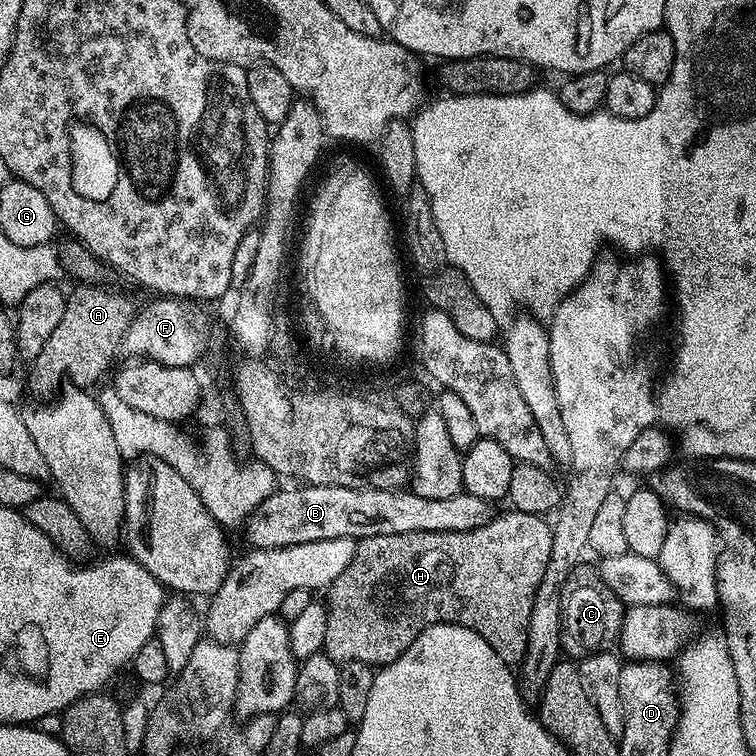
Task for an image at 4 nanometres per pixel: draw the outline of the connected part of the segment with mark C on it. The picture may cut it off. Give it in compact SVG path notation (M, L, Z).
M577 566L570 574L570 578L562 589L564 617L560 627L560 642L563 651L572 658L583 658L595 652L611 649L619 641L624 613L626 611L625 604L616 597L614 590L610 590L610 586L606 586L606 582L600 577L599 571L595 567L584 567Z

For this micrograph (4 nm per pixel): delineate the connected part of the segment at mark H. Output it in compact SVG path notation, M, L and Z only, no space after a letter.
M507 511L496 514L488 525L480 526L474 530L464 530L461 533L378 534L361 539L356 545L356 553L350 566L346 566L346 570L342 570L342 574L338 574L338 578L334 578L334 582L329 584L326 589L328 621L326 622L326 638L322 649L324 653L338 665L357 660L373 666L383 666L398 659L408 649L410 642L414 642L414 638L418 638L418 634L422 634L422 630L435 624L461 624L482 634L482 638L486 638L486 642L490 642L494 654L498 654L498 658L502 658L502 662L506 662L509 666L519 665L523 661L524 655L528 653L530 612L534 610L534 598L538 594L542 574L546 574L546 564L550 562L552 524L549 521L544 521L547 519L543 515L535 516L529 512Z

